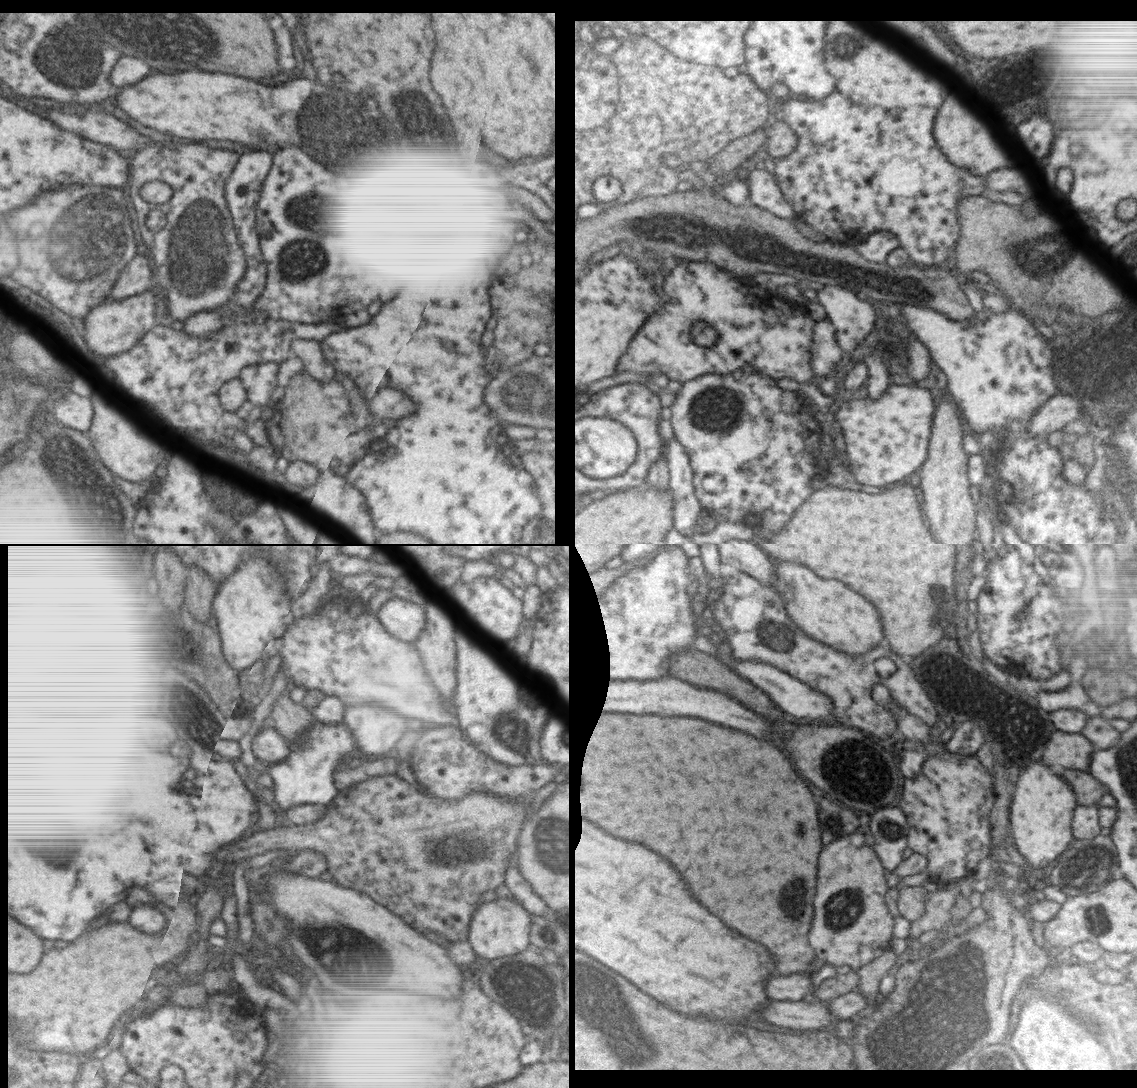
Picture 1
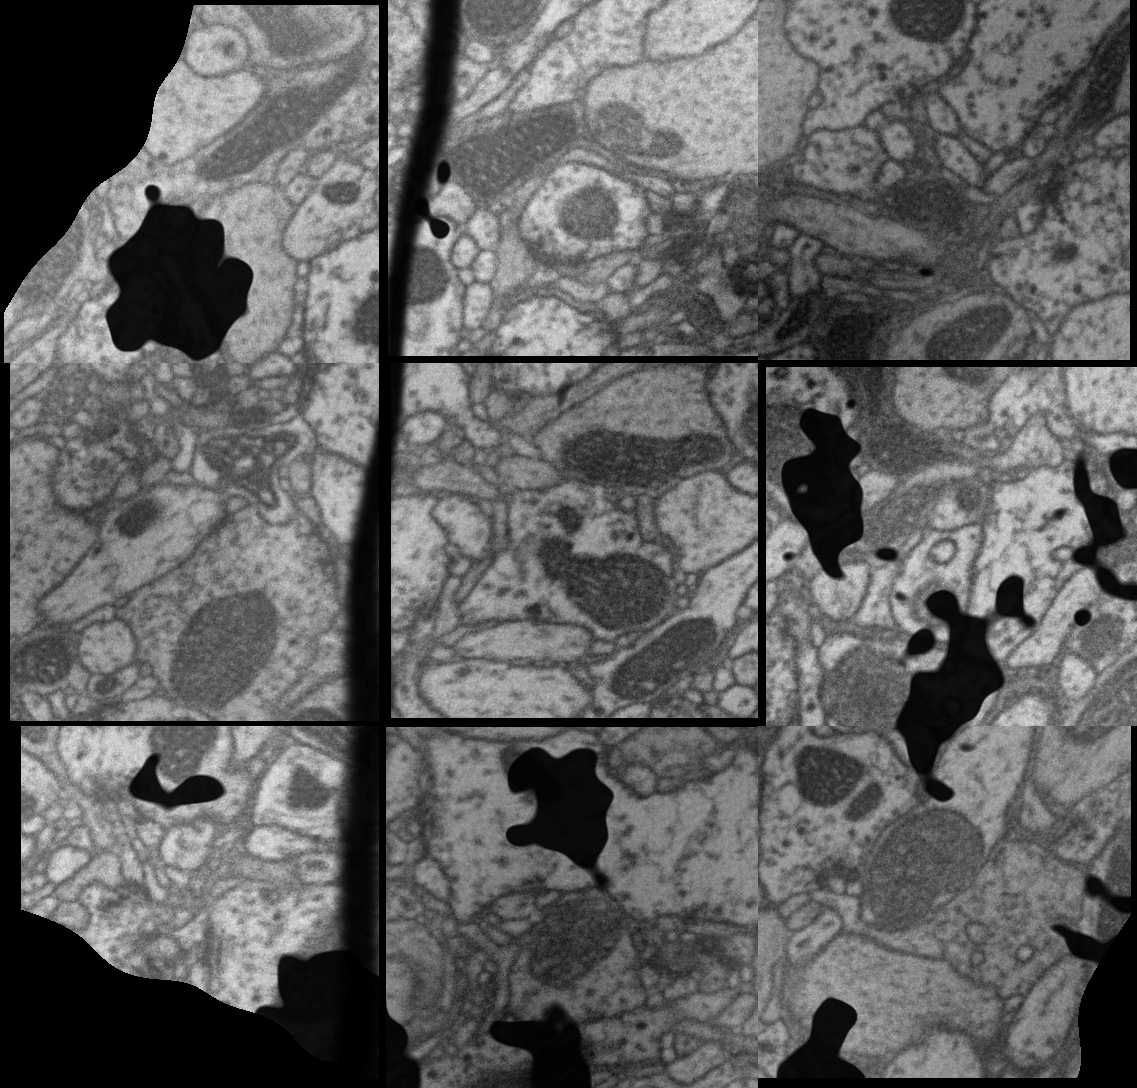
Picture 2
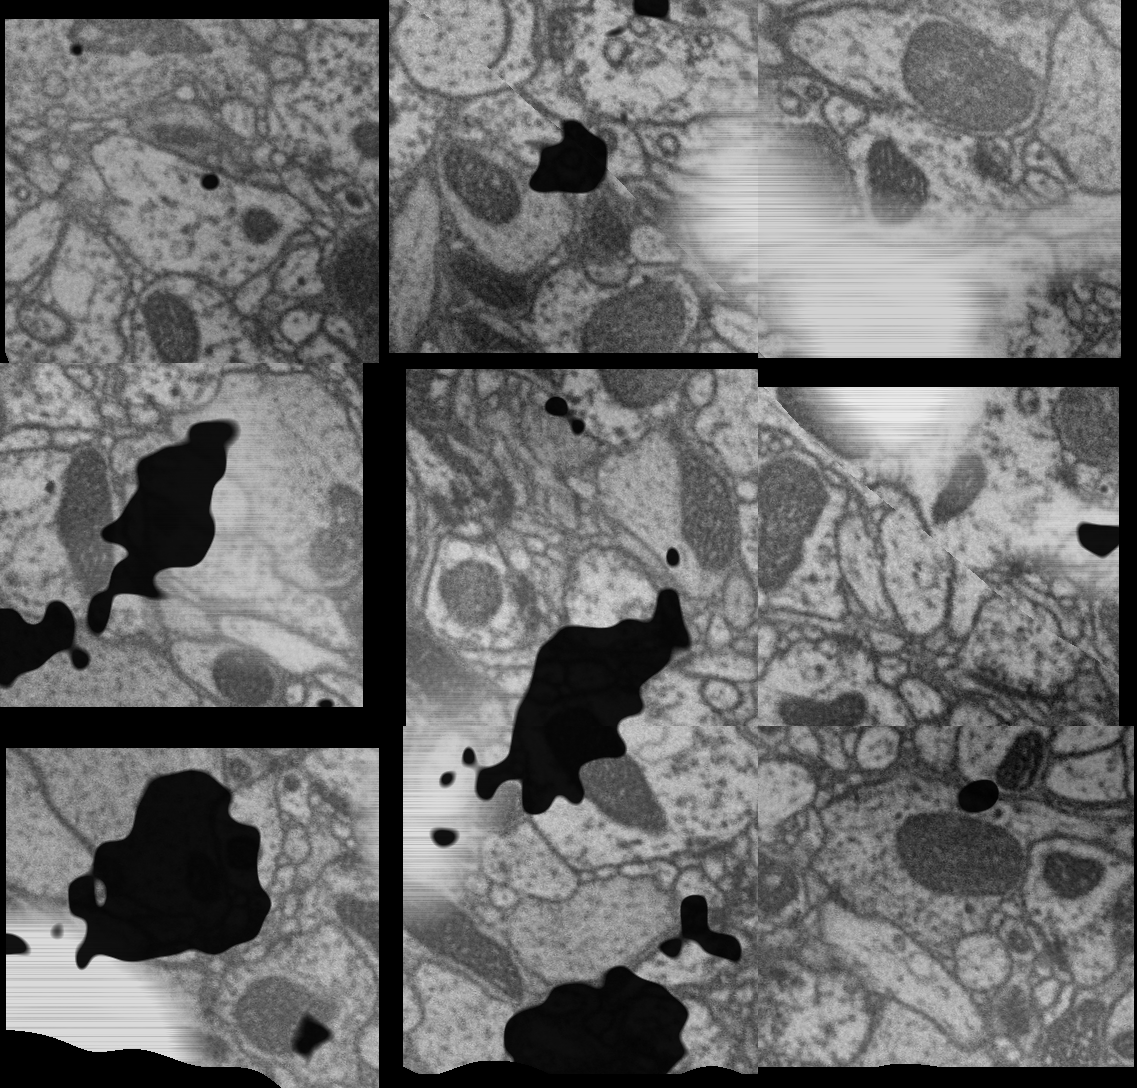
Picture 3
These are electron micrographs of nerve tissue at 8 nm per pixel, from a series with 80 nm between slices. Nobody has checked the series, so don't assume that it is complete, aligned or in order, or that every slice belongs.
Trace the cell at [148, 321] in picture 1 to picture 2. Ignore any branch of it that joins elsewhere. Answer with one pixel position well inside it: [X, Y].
[839, 589]

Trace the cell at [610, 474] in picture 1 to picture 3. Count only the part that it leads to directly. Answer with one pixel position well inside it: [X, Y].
[46, 325]

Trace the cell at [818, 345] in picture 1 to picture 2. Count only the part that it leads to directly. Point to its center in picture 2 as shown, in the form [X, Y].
[941, 119]

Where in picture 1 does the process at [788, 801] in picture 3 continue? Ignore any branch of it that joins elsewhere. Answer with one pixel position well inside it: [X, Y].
[305, 776]

